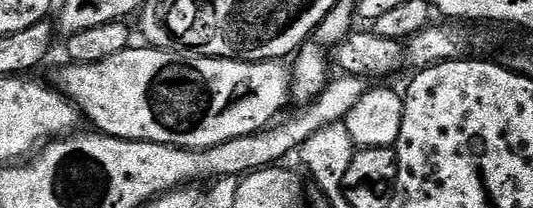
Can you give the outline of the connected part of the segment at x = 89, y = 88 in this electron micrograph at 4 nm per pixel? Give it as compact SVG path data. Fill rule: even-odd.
M129 45L124 51L114 53L97 63L75 63L67 65L60 71L59 90L63 91L76 104L81 116L93 123L95 130L101 135L109 135L112 139L130 139L134 143L165 143L171 147L187 147L189 151L204 151L207 147L217 147L231 139L252 135L255 131L262 131L281 114L287 103L290 103L292 93L292 76L289 68L280 61L265 61L263 63L247 63L244 59L215 59L209 55L202 55L191 49L169 49L153 47L151 45Z

